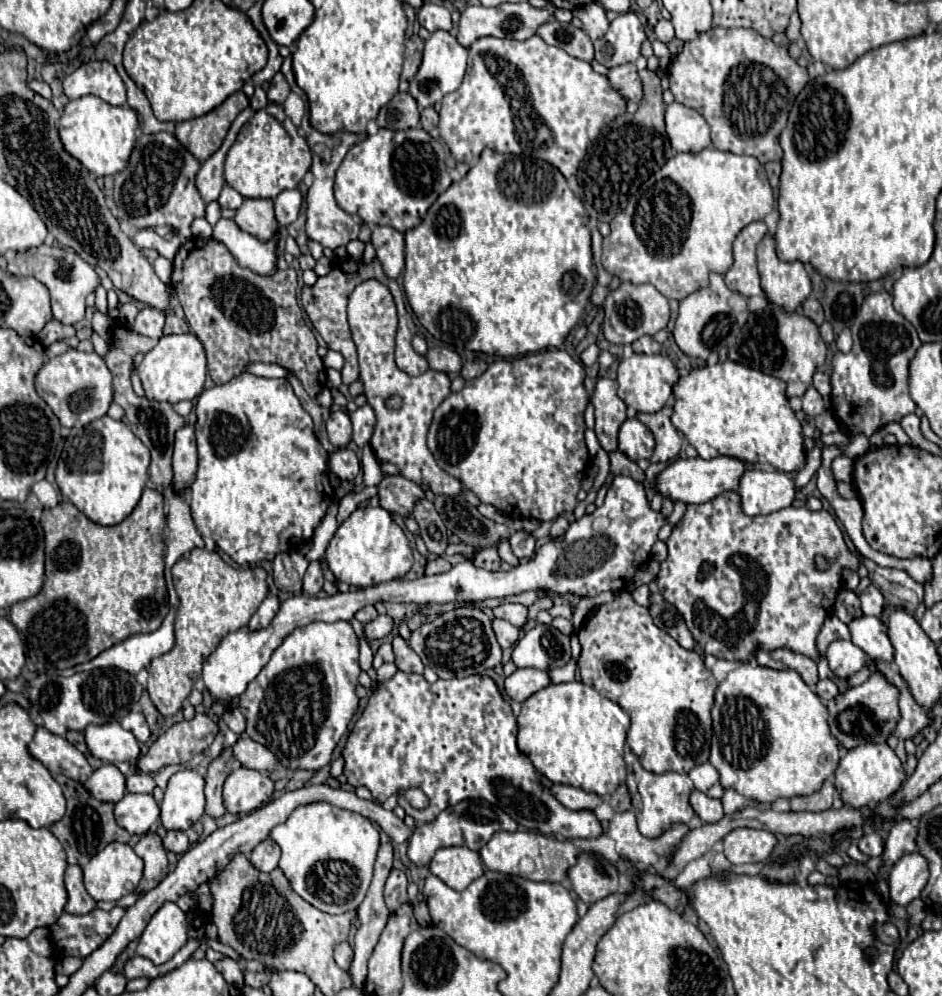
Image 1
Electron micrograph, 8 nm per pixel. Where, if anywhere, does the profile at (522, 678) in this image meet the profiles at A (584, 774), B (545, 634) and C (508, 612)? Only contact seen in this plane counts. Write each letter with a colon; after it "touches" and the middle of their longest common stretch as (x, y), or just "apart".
A: touches (535, 691)
B: touches (532, 668)
C: apart

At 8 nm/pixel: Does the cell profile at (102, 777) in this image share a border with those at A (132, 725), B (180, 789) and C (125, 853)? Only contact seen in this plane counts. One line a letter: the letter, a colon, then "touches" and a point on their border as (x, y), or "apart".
A: apart
B: apart
C: apart

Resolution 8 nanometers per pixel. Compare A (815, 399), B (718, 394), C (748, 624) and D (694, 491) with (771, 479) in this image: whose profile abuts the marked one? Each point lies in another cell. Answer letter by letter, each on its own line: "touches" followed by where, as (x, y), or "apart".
A: apart
B: touches (780, 470)
C: touches (758, 514)
D: touches (740, 478)

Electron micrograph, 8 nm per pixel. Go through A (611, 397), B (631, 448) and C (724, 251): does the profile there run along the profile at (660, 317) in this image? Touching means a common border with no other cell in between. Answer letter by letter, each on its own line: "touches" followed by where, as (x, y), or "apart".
A: apart
B: apart
C: touches (649, 284)

